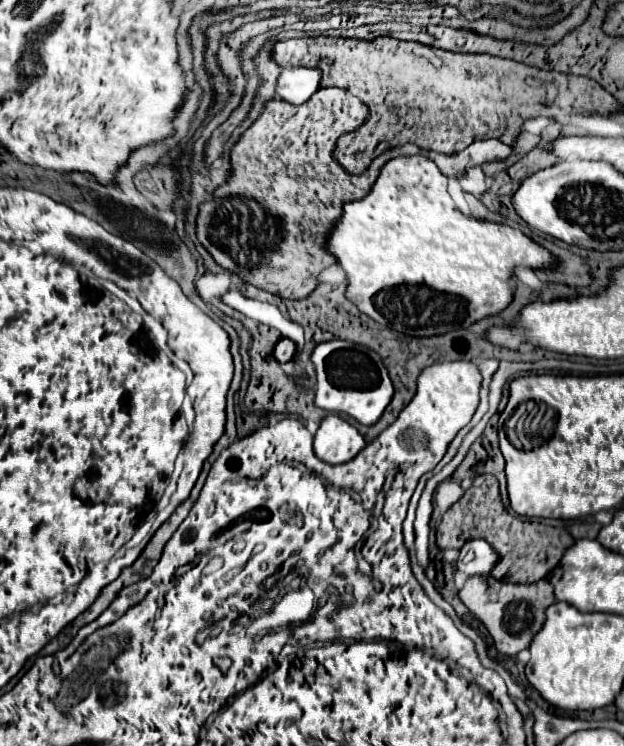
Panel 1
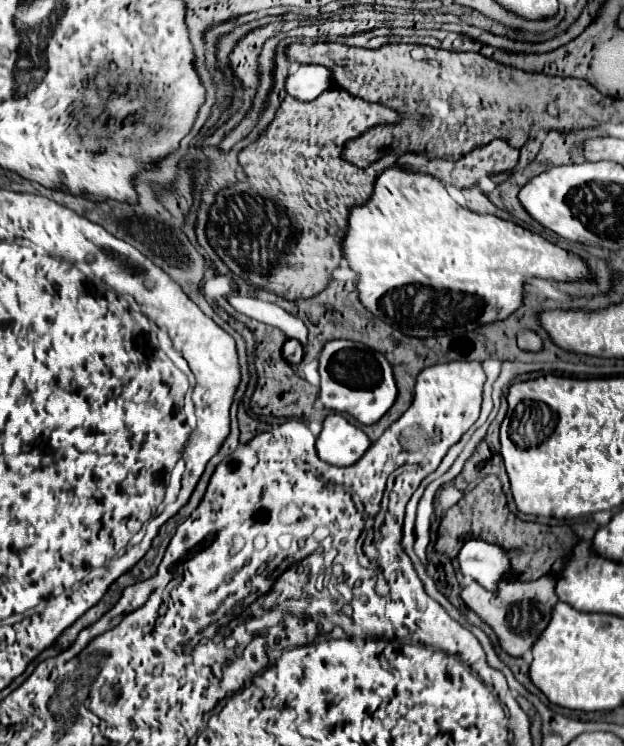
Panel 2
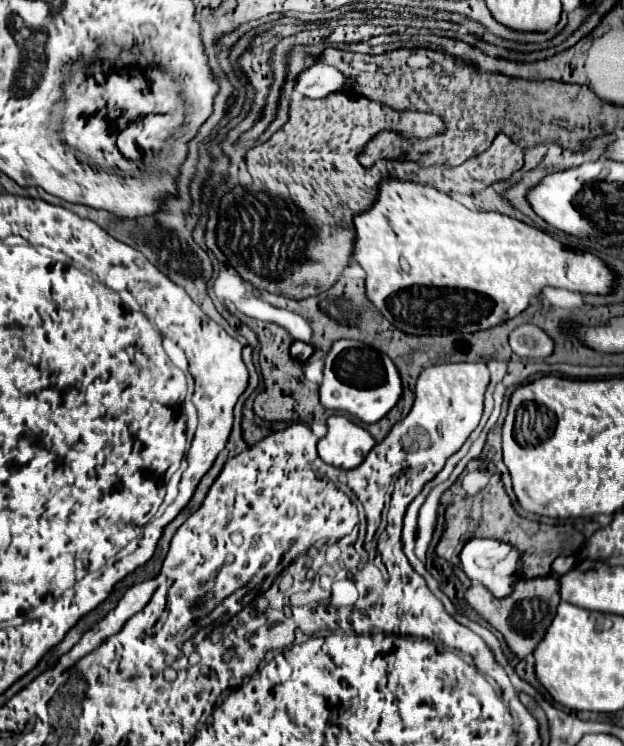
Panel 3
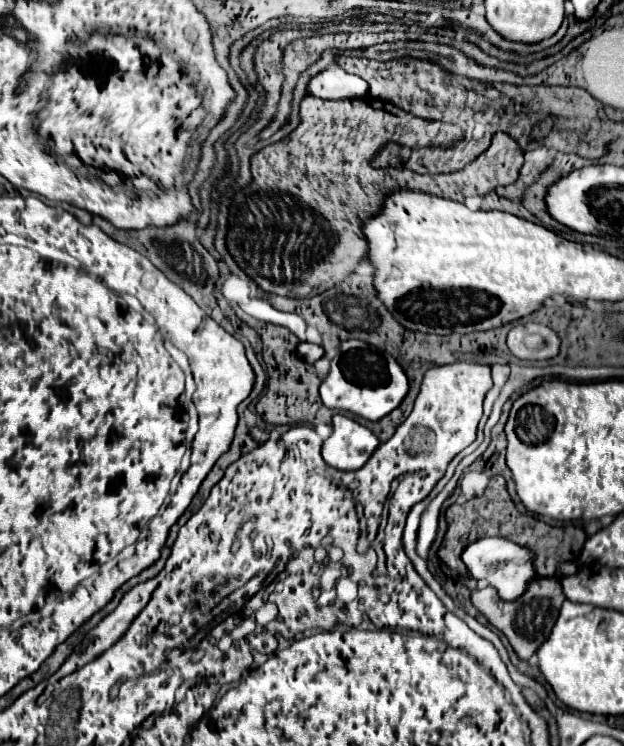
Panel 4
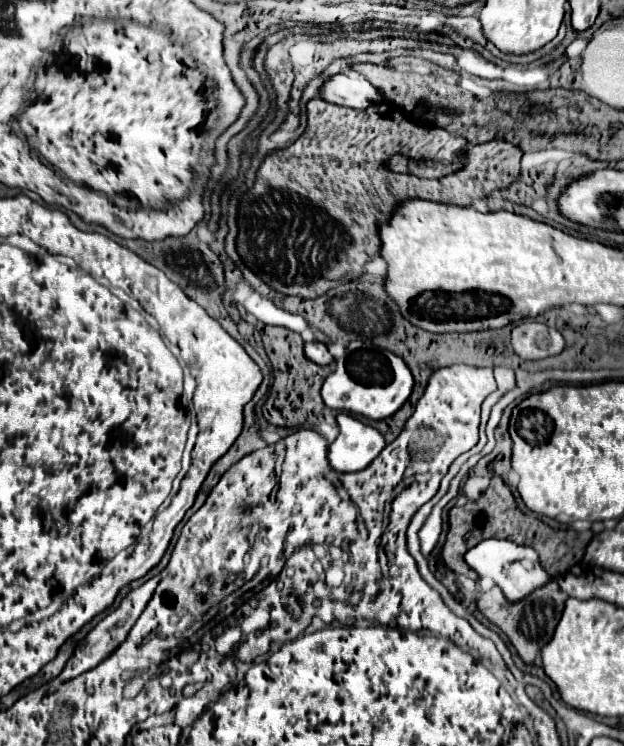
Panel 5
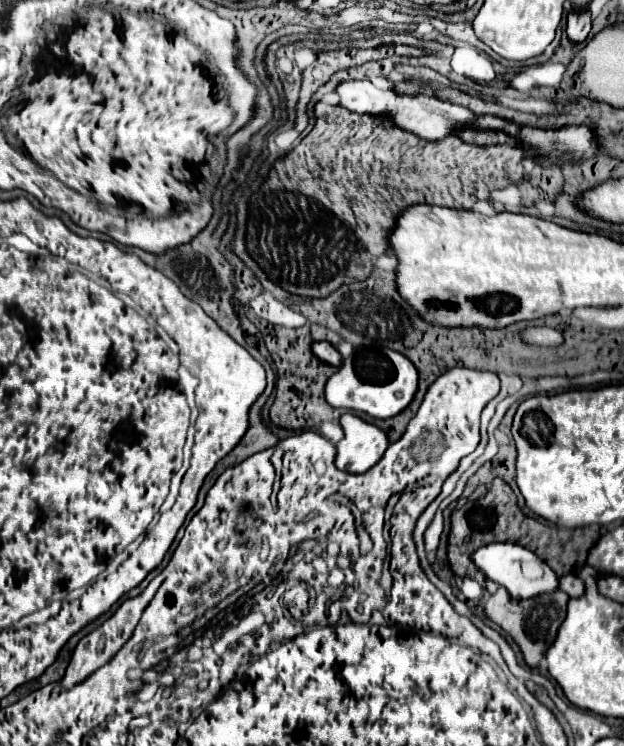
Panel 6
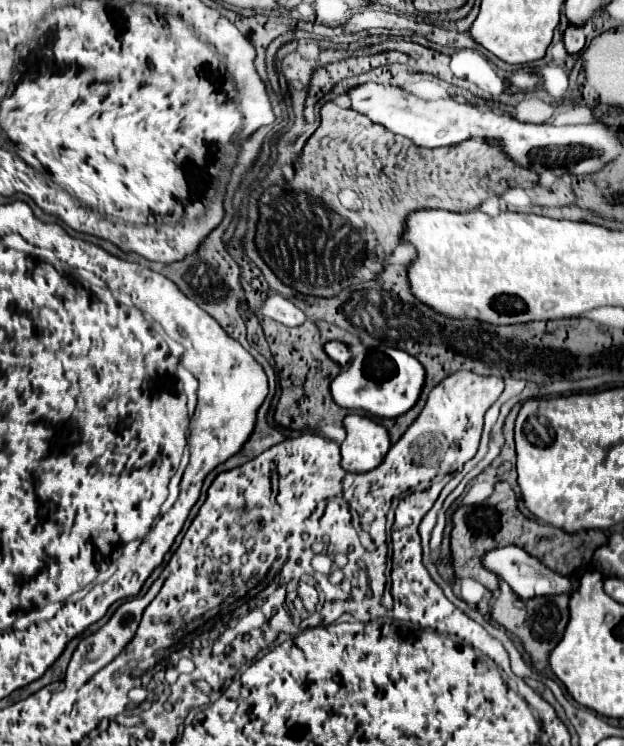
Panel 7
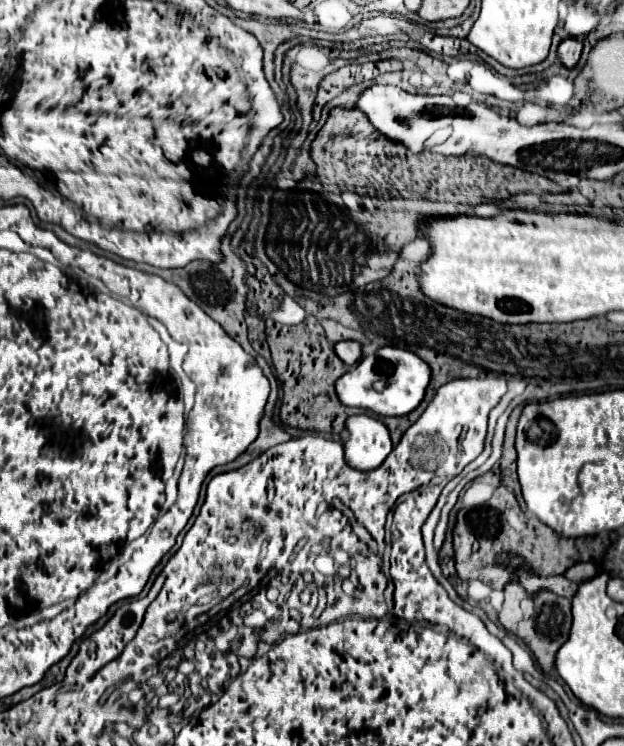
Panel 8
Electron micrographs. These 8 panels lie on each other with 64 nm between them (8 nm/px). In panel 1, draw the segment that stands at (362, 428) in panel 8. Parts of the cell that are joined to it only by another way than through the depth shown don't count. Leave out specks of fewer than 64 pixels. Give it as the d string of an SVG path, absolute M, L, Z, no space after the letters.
M336 414L326 416L314 436L316 456L328 464L350 462L364 446L366 440L362 438L362 434Z

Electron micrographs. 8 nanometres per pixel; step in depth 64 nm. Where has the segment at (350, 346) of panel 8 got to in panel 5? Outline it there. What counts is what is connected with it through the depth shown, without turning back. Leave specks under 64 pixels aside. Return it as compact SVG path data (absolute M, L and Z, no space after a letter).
M310 342L310 344L304 346L304 350L306 350L306 356L308 356L312 362L316 362L316 364L326 366L326 364L332 362L332 354L328 352L326 344L322 344L322 342Z

